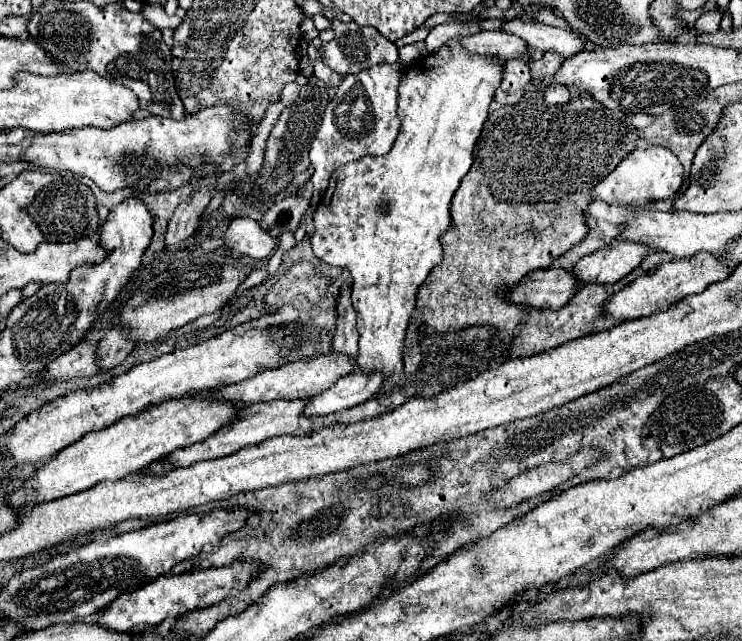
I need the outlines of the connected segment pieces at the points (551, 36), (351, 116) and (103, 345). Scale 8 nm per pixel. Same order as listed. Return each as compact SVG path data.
M511 19L505 21L503 31L519 35L525 39L531 47L541 49L541 51L553 51L563 55L565 59L585 51L585 39L579 37L577 33L561 27L551 27L545 23L525 23L521 19Z
M399 63L375 65L357 75L343 77L333 99L325 107L321 129L311 143L309 159L315 173L311 177L313 193L310 208L316 208L320 203L323 192L328 187L329 177L337 167L349 161L357 161L365 155L385 155L391 151L393 141L399 133L399 117L397 117L399 81L401 81Z
M115 327L107 331L107 335L99 341L99 347L97 347L99 373L107 373L119 363L123 363L133 347L135 347L135 341L129 341L121 329Z

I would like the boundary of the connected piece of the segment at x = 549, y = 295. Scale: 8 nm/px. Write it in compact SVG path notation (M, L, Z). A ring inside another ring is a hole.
M547 267L525 275L525 279L509 291L509 299L513 299L513 303L521 303L523 307L555 311L565 307L579 287L581 285L571 271Z

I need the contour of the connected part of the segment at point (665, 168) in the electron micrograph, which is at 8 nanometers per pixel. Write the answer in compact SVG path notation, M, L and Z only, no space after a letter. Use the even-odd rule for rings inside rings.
M665 147L635 149L609 175L593 187L593 193L611 205L643 205L649 201L663 201L677 193L683 185L681 161Z

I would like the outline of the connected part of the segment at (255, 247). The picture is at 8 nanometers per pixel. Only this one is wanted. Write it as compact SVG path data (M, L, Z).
M235 217L229 223L229 229L223 239L227 241L227 247L233 253L249 255L255 259L269 257L277 247L277 239L273 239L267 231L261 229L257 221L249 217Z

